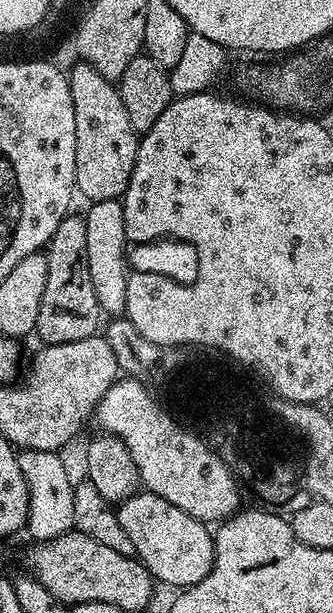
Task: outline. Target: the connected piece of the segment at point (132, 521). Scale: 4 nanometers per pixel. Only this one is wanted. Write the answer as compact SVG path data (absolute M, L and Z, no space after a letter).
M141 489L119 504L115 512L118 525L122 525L130 545L134 545L135 558L144 564L157 584L187 589L198 585L210 573L216 556L213 532L202 521L190 517L190 513L182 513L178 505L170 505L166 497Z

